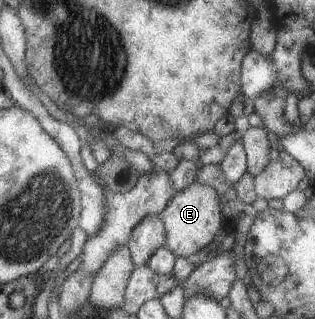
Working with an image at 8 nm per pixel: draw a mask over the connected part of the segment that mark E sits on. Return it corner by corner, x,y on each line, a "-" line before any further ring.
199,180
175,193
161,215
166,228
166,247
171,249
176,257
185,258
197,254
214,240
224,224
223,206
217,190
201,184

